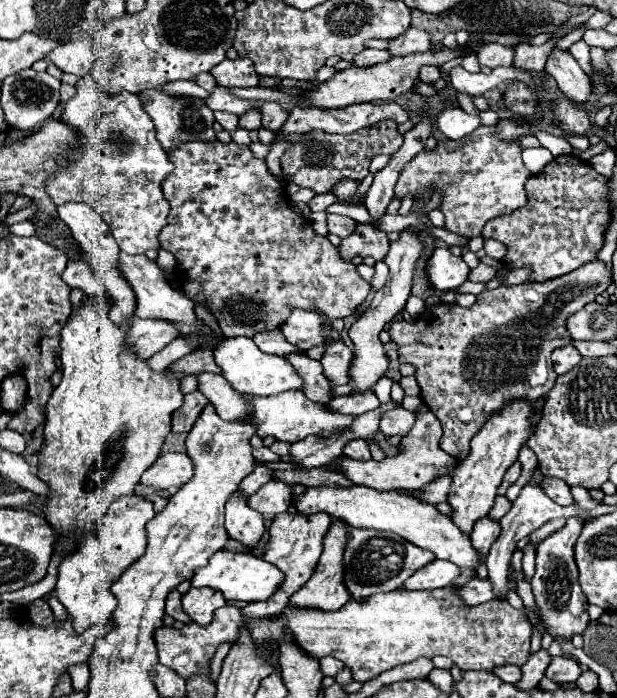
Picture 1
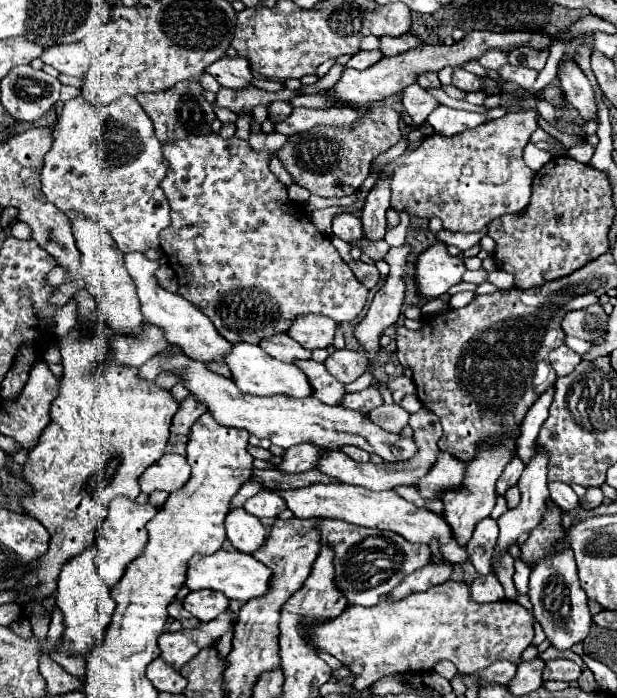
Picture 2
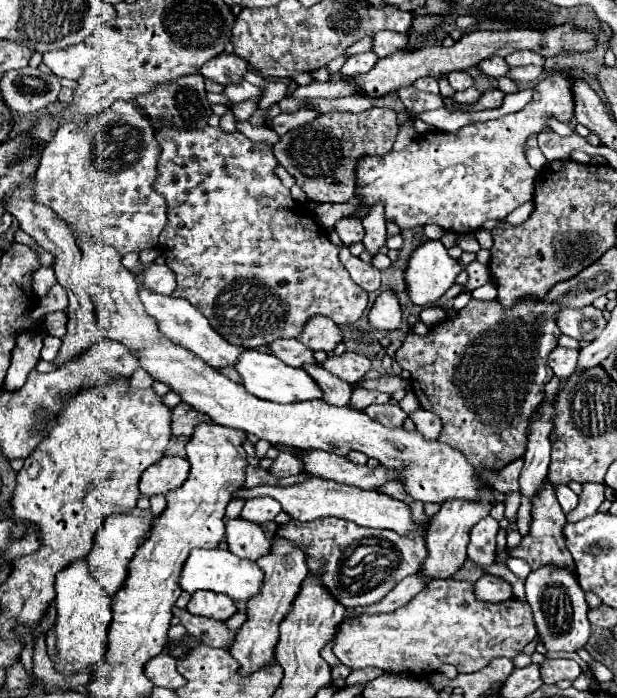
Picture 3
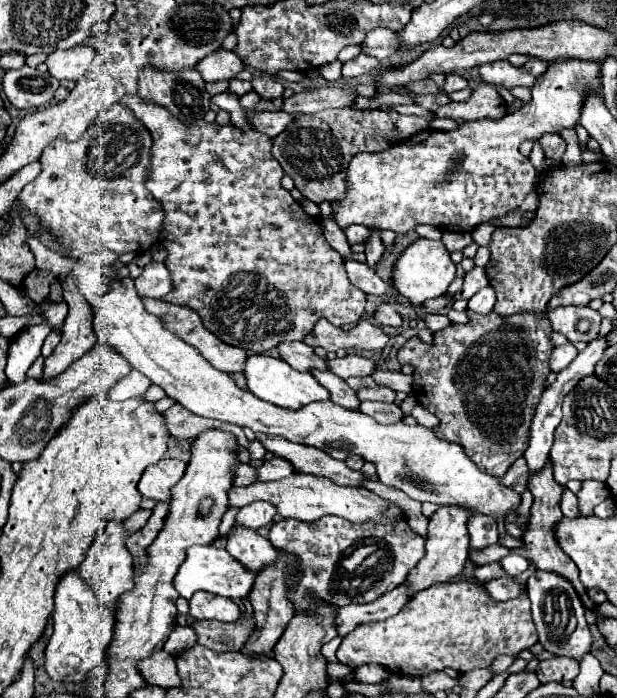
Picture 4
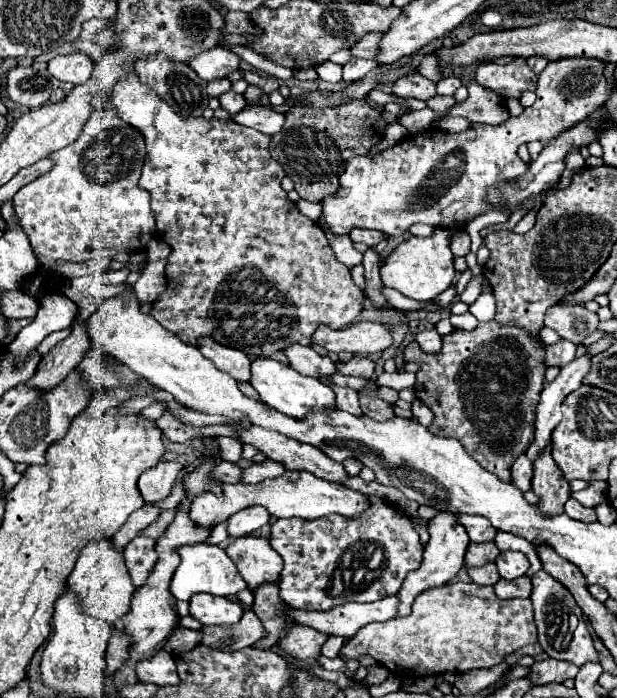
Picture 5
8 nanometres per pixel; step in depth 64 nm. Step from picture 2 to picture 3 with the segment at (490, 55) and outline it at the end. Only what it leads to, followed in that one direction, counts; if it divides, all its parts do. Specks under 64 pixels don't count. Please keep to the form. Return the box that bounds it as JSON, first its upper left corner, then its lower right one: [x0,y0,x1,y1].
[480,56,508,78]

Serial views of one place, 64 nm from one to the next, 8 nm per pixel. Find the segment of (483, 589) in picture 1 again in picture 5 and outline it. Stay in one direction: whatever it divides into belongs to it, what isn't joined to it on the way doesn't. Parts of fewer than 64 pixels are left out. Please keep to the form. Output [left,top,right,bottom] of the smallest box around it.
[494,576,532,598]

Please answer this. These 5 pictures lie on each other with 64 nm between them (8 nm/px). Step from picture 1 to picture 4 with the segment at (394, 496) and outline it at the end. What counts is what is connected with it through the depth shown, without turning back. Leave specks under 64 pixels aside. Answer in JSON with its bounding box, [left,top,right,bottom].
[228,472,406,524]

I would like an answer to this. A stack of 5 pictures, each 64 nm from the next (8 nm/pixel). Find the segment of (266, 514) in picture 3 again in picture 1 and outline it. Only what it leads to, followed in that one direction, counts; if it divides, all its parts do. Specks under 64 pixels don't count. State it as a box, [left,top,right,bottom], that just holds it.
[250,478,294,516]

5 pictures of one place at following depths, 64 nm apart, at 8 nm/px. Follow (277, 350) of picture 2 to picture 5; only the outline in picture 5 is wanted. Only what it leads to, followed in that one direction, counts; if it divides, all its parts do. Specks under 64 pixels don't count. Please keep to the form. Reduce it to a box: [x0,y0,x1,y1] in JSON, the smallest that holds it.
[284,344,336,376]

